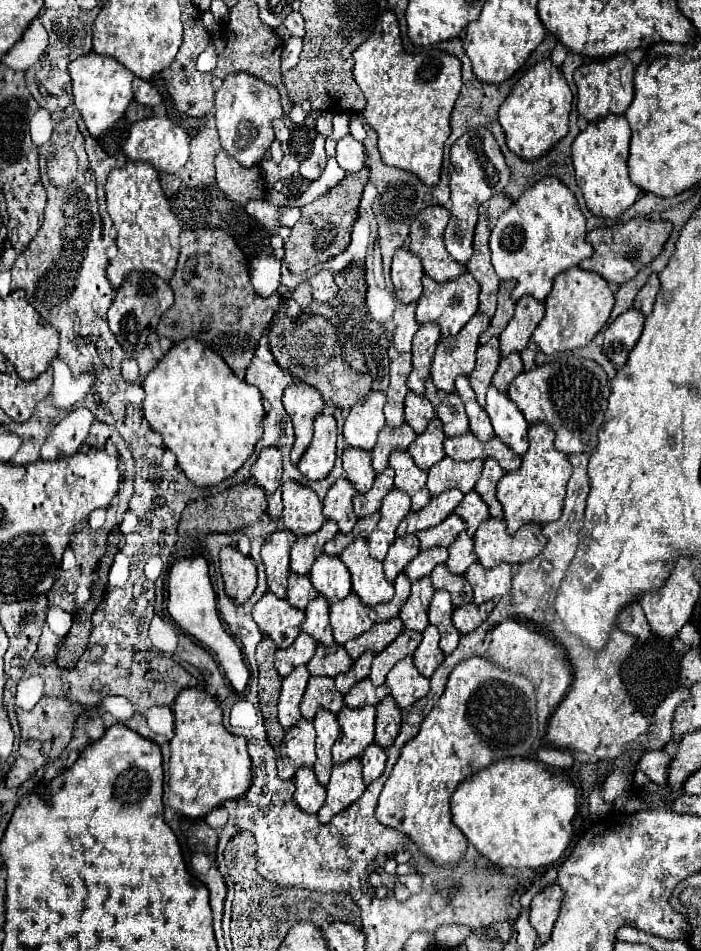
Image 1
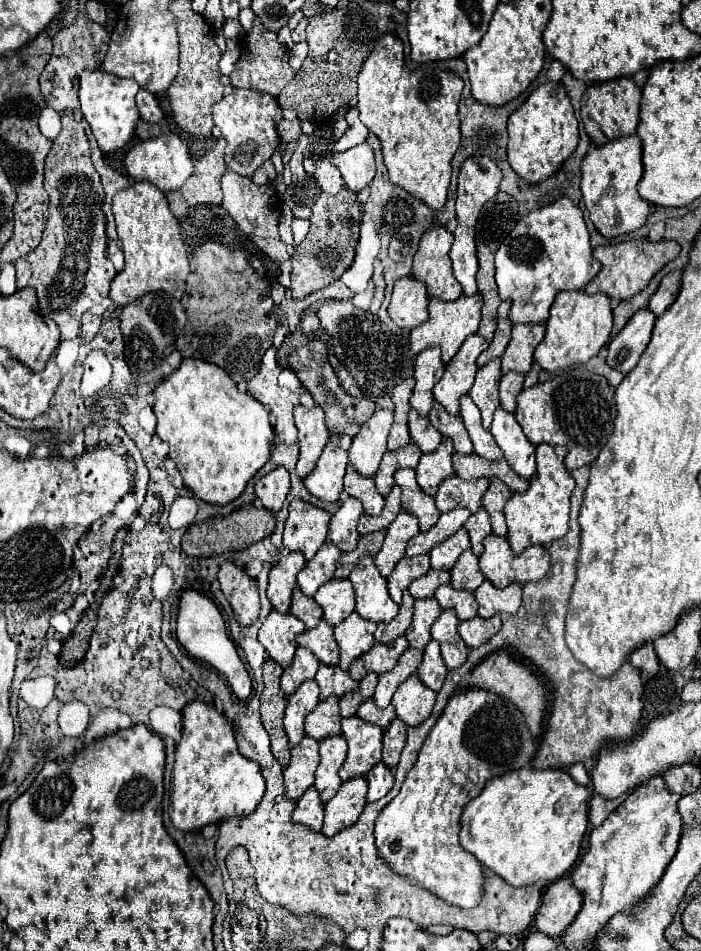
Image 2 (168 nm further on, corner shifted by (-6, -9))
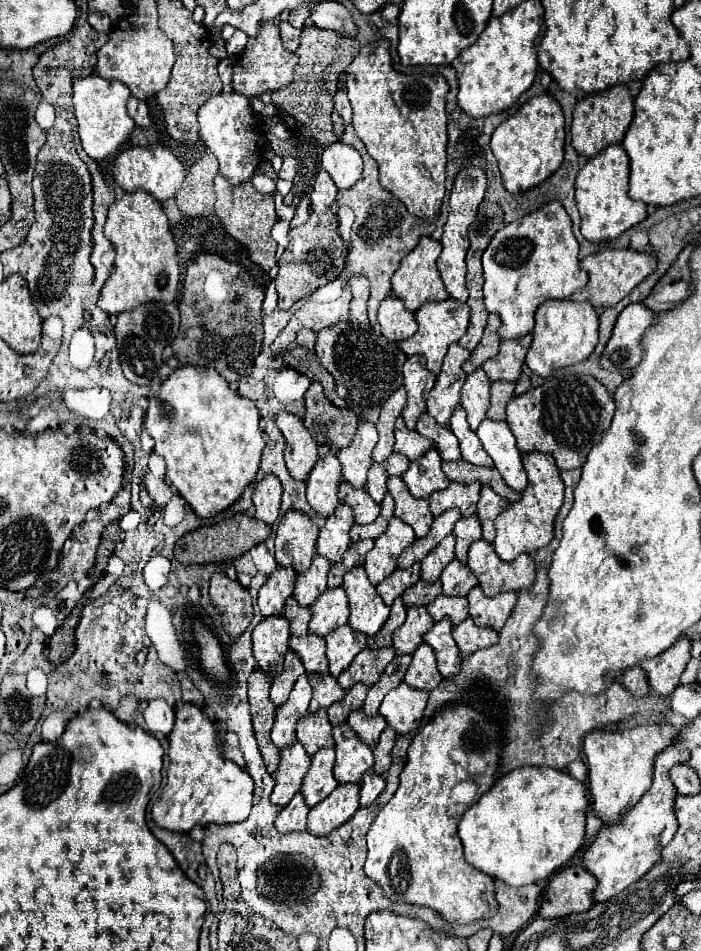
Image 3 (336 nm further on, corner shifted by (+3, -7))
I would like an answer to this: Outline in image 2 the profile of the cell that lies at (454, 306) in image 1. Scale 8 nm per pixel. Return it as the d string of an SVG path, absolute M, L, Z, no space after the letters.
M462 294L460 298L456 298L452 302L430 298L428 320L410 332L410 344L412 344L414 354L418 354L430 346L440 346L442 348L442 362L448 362L458 352L458 348L462 346L466 336L476 334L478 324L480 324L480 308L482 308L482 296L480 294L472 294L472 296Z

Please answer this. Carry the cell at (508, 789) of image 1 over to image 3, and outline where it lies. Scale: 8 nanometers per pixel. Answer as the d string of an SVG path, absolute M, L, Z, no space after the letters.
M517 768L517 770L511 770L503 776L499 776L495 780L495 784L491 786L491 790L487 790L477 804L469 806L469 810L463 814L463 820L459 822L459 838L463 842L463 848L465 848L465 860L475 866L477 870L489 874L491 878L497 878L497 880L503 880L505 884L509 886L525 886L525 884L535 884L535 882L541 882L541 880L549 880L581 846L583 846L583 838L585 838L585 820L587 820L587 808L589 808L589 798L587 798L587 790L585 790L585 784L571 778L565 770L553 770L553 768Z

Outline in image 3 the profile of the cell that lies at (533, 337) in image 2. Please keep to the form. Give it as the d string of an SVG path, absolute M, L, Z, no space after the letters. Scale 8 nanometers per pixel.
M531 334L515 338L515 340L503 340L499 354L481 366L487 372L487 378L491 382L497 382L497 380L517 382L529 344L531 344Z

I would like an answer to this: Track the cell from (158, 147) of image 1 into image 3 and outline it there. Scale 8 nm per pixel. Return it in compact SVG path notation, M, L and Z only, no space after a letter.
M133 146L123 150L117 158L115 158L115 166L113 166L113 178L115 184L121 186L125 192L135 192L137 188L149 192L153 198L157 198L159 202L165 202L169 198L175 196L175 192L179 190L179 186L183 184L185 178L185 168L183 164L177 160L177 156L165 148L165 146Z

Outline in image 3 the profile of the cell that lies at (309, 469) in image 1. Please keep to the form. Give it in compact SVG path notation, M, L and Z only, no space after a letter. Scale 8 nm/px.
M333 452L321 458L307 478L307 500L319 516L331 516L339 506L337 486L341 482L341 464Z

